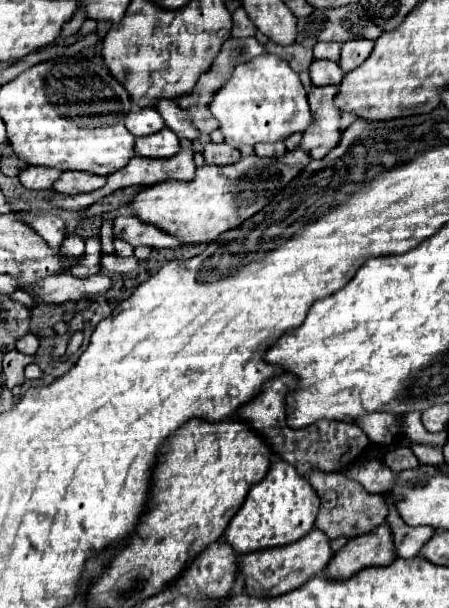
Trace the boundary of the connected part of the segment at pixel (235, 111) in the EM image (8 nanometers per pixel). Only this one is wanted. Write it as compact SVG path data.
M262 54L260 58L252 58L248 62L234 66L228 82L220 90L216 90L216 94L212 96L208 110L220 122L220 132L224 134L224 142L228 142L234 148L238 148L242 144L254 146L258 142L284 140L286 136L290 136L294 132L304 132L312 124L312 114L308 108L306 90L300 82L298 74L290 68L290 64L286 60L280 60L278 56L272 56L272 54Z

